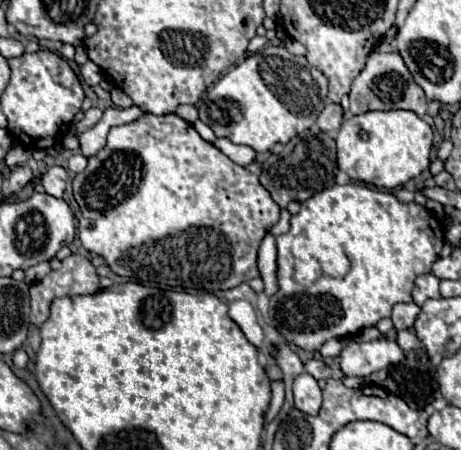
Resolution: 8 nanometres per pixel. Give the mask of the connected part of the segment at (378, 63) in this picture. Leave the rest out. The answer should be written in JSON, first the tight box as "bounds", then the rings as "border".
{"bounds":[349,52,427,116],"border":[[[381,52],[369,54],[363,72],[351,84],[349,102],[351,102],[351,114],[363,114],[363,112],[369,112],[369,110],[393,110],[393,108],[413,110],[417,116],[427,114],[425,94],[415,84],[413,76],[409,74],[409,70],[403,62],[403,58],[397,52],[395,54],[381,54]]]}

